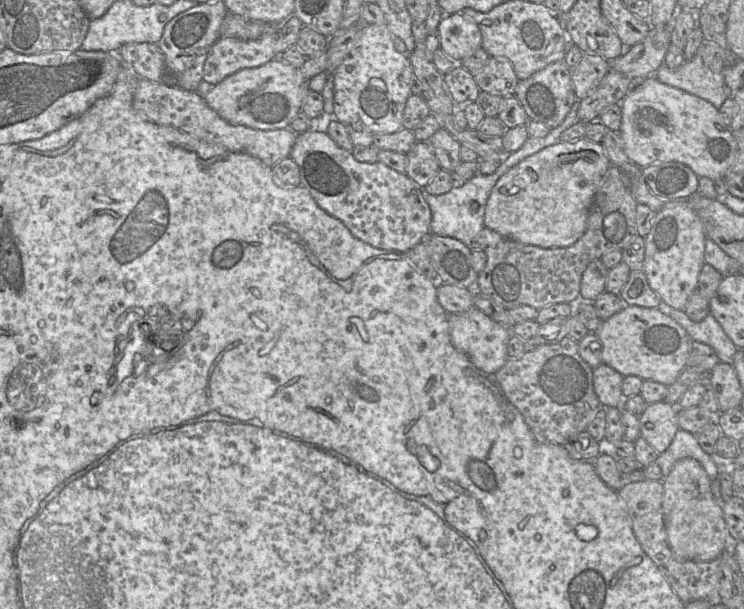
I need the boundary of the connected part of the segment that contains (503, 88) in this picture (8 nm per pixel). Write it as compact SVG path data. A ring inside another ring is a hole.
M490 57L485 67L474 75L474 80L480 91L502 98L514 96L519 81L508 60L494 57Z

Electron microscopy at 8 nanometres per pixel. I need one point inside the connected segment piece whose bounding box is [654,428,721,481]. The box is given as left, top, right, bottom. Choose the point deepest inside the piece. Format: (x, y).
(684, 444)

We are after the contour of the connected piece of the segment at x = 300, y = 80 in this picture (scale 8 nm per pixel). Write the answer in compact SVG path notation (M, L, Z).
M277 57L262 66L241 69L199 93L207 105L229 124L259 130L275 130L289 127L297 113L301 111L308 90L308 82L300 69Z

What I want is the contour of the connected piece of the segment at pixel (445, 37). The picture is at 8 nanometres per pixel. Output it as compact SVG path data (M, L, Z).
M461 13L444 16L438 26L440 48L456 64L482 45L479 27Z

